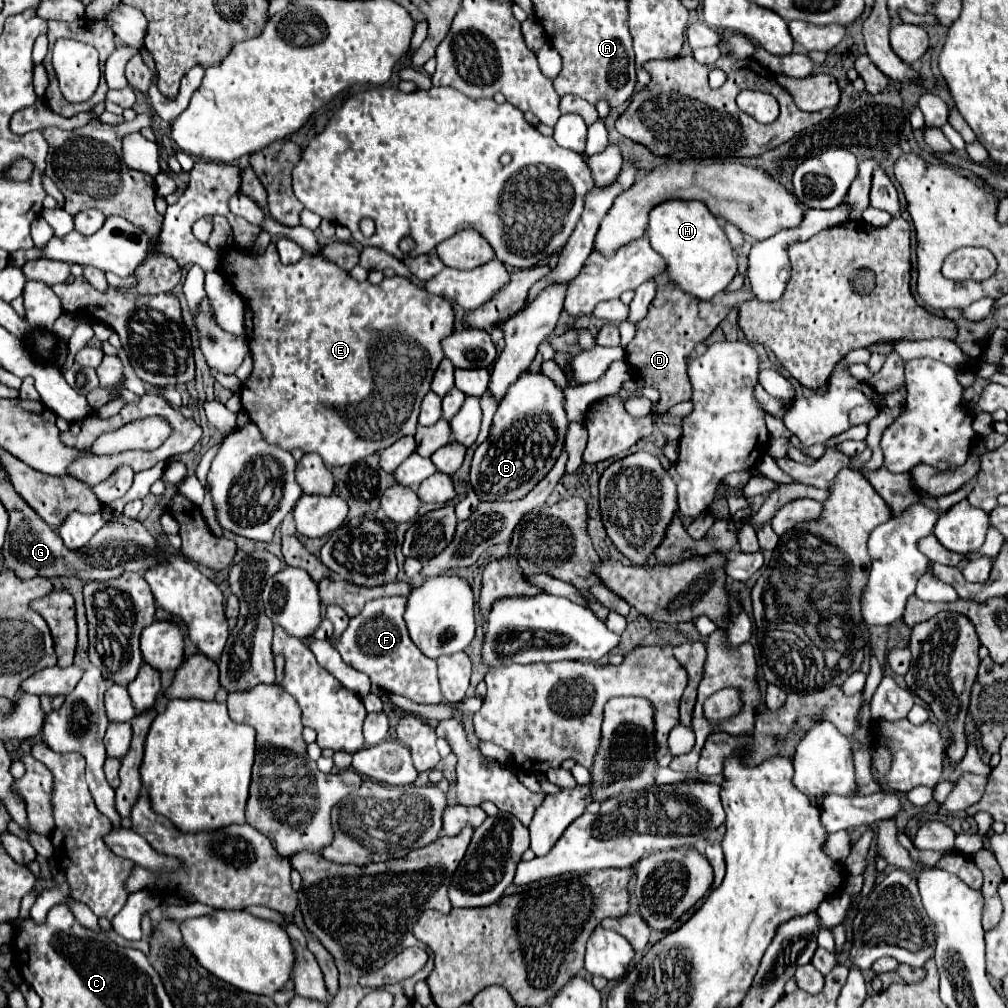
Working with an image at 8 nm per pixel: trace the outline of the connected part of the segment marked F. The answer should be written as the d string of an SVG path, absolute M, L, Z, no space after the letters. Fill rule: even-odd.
M381 597L369 601L365 609L349 621L347 631L333 647L341 653L349 667L369 675L371 683L383 691L407 697L415 703L437 705L443 701L437 681L437 663L425 657L411 641L403 621L405 601L405 597Z

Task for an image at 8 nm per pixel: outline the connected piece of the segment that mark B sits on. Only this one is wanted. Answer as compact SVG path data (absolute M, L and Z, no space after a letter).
M523 373L499 403L487 441L475 449L471 463L471 485L475 493L485 501L523 499L551 471L555 459L561 455L567 425L563 391L543 373Z

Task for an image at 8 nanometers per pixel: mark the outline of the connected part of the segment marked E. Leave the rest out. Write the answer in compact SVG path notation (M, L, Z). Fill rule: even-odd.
M269 245L263 257L253 257L245 251L229 247L223 253L221 263L227 267L225 275L229 277L229 281L235 285L235 289L245 299L245 327L247 327L249 349L251 349L251 355L253 355L253 371L241 387L241 403L243 403L243 409L247 411L249 419L259 427L259 431L261 431L261 435L267 443L277 445L285 451L301 449L303 453L317 453L317 455L321 455L325 465L331 469L331 467L337 467L337 465L349 465L349 463L361 461L361 459L373 455L375 451L387 449L397 439L415 433L417 417L419 417L419 405L421 405L423 397L429 393L433 373L443 359L441 339L447 337L449 333L453 333L453 329L455 329L455 311L453 311L453 305L445 297L431 295L423 287L419 287L413 281L399 277L399 275L395 275L391 279L383 279L383 283L379 283L379 285L371 285L369 281L359 283L347 271L337 267L335 263L323 261L323 259L317 259L317 257L307 257L307 255L301 257L301 261L297 261L293 265L283 265L279 261L275 245ZM375 347L377 347L377 367L373 369L371 351Z

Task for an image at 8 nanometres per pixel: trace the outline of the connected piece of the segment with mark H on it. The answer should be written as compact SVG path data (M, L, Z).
M665 201L651 209L647 239L665 259L667 281L697 299L711 299L727 289L737 275L735 251L717 217L701 201Z

